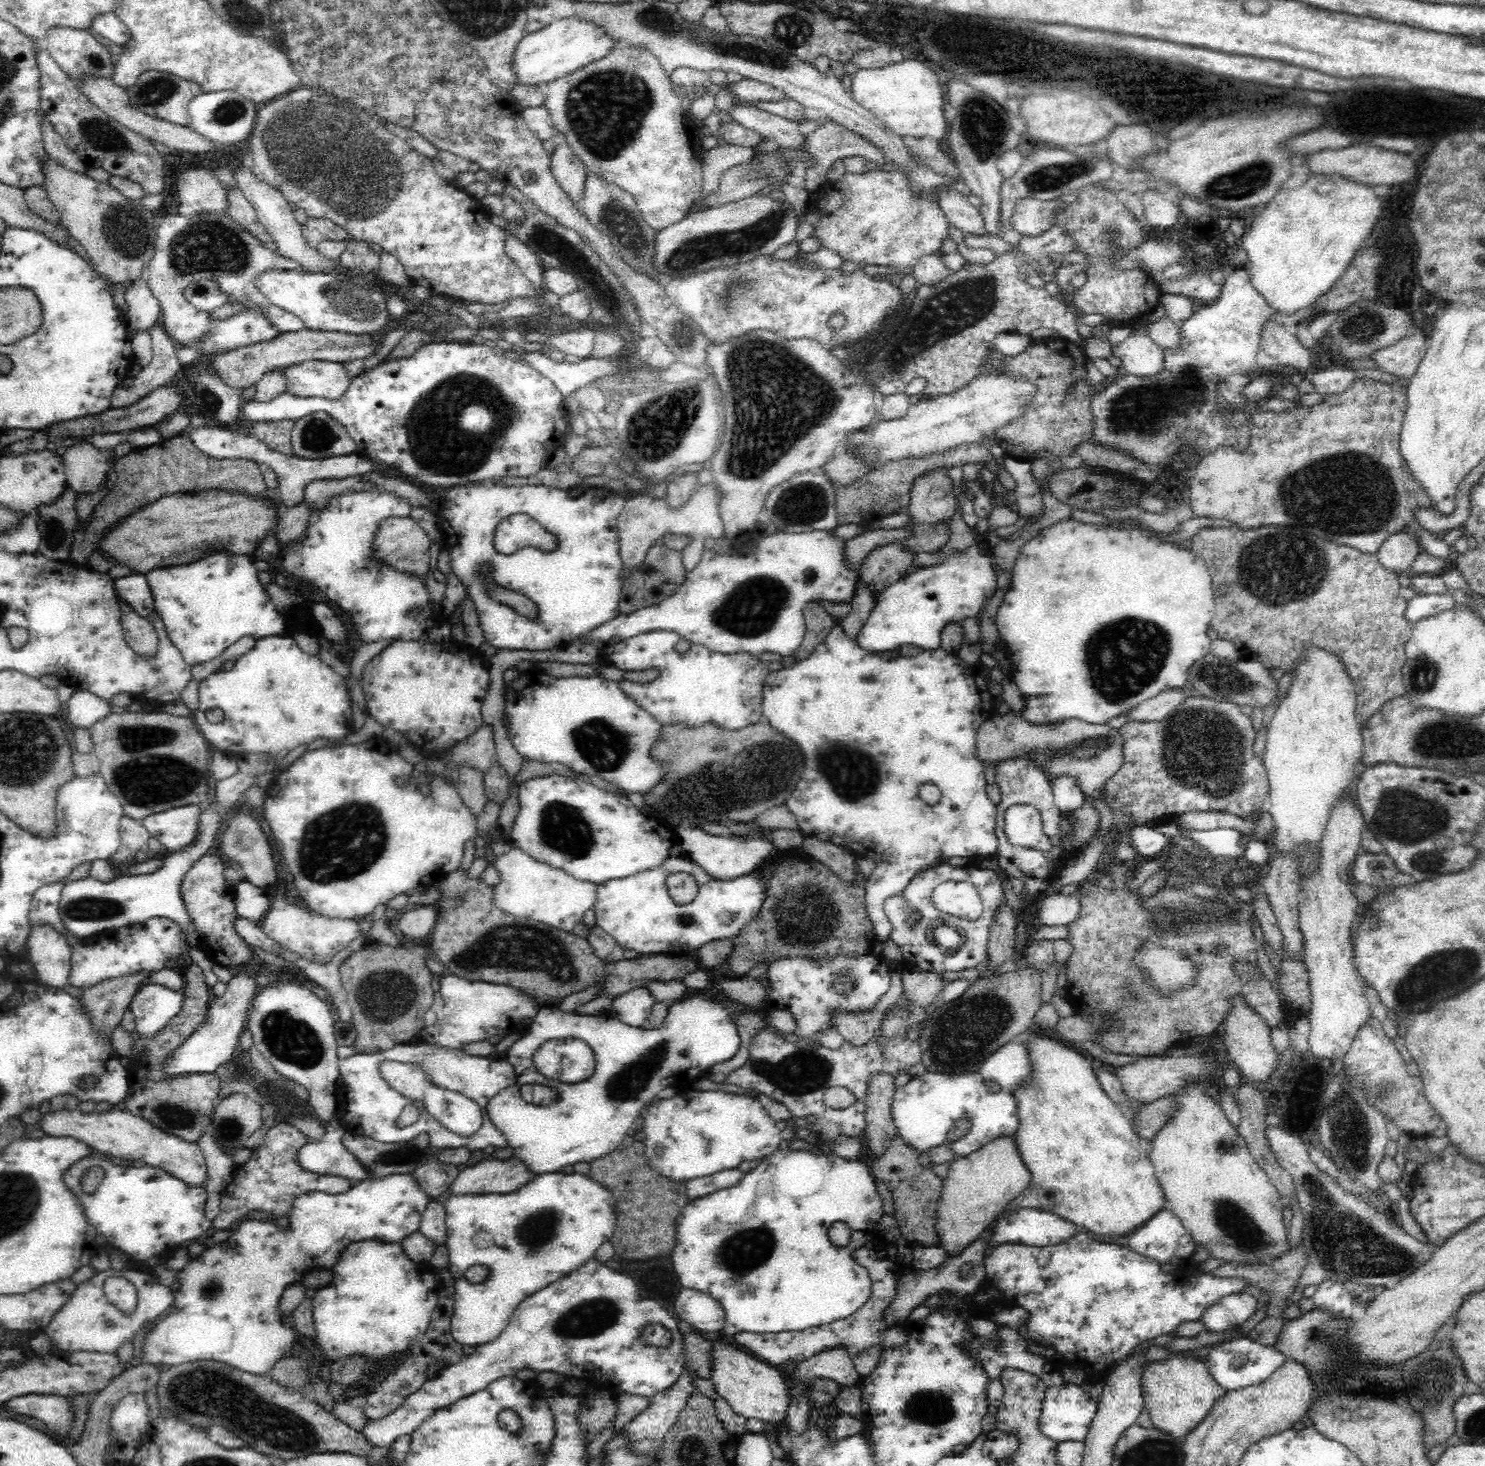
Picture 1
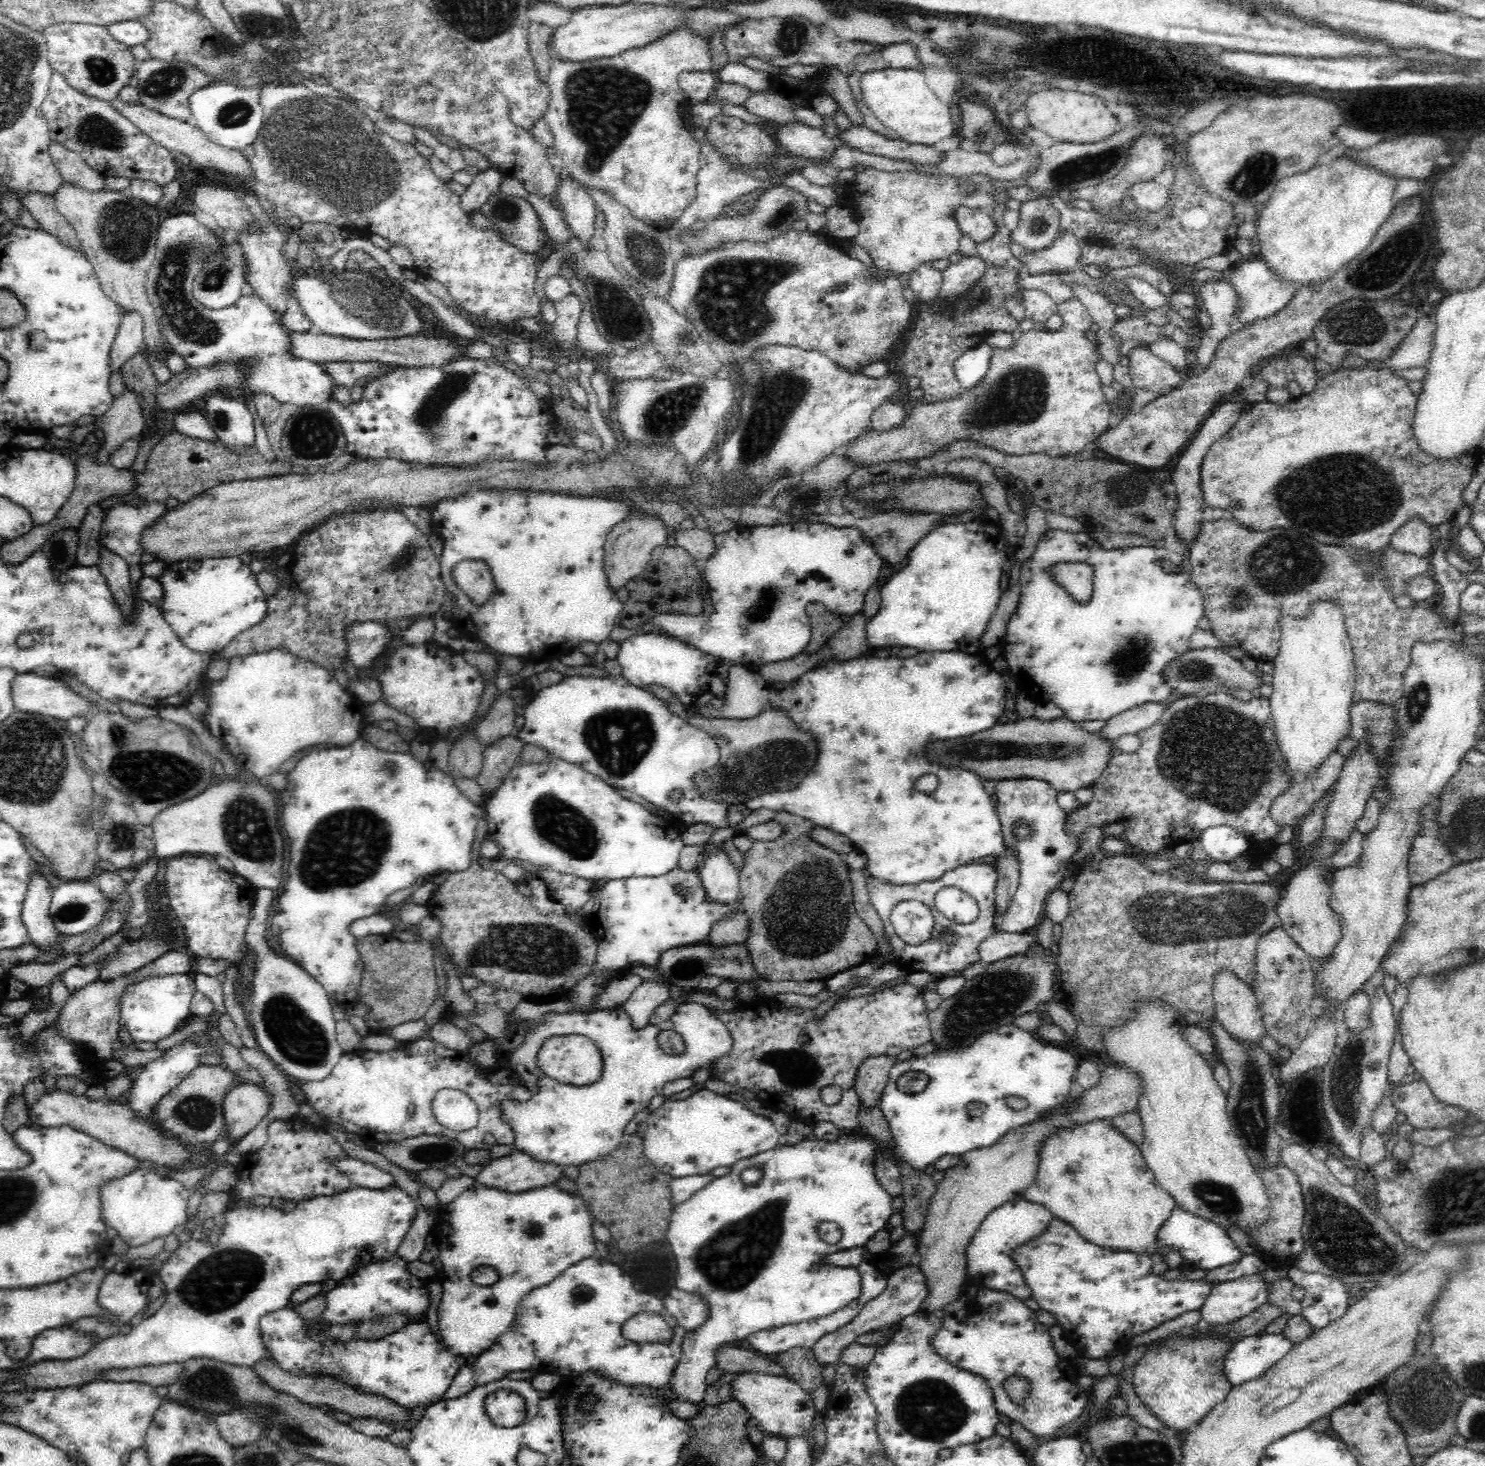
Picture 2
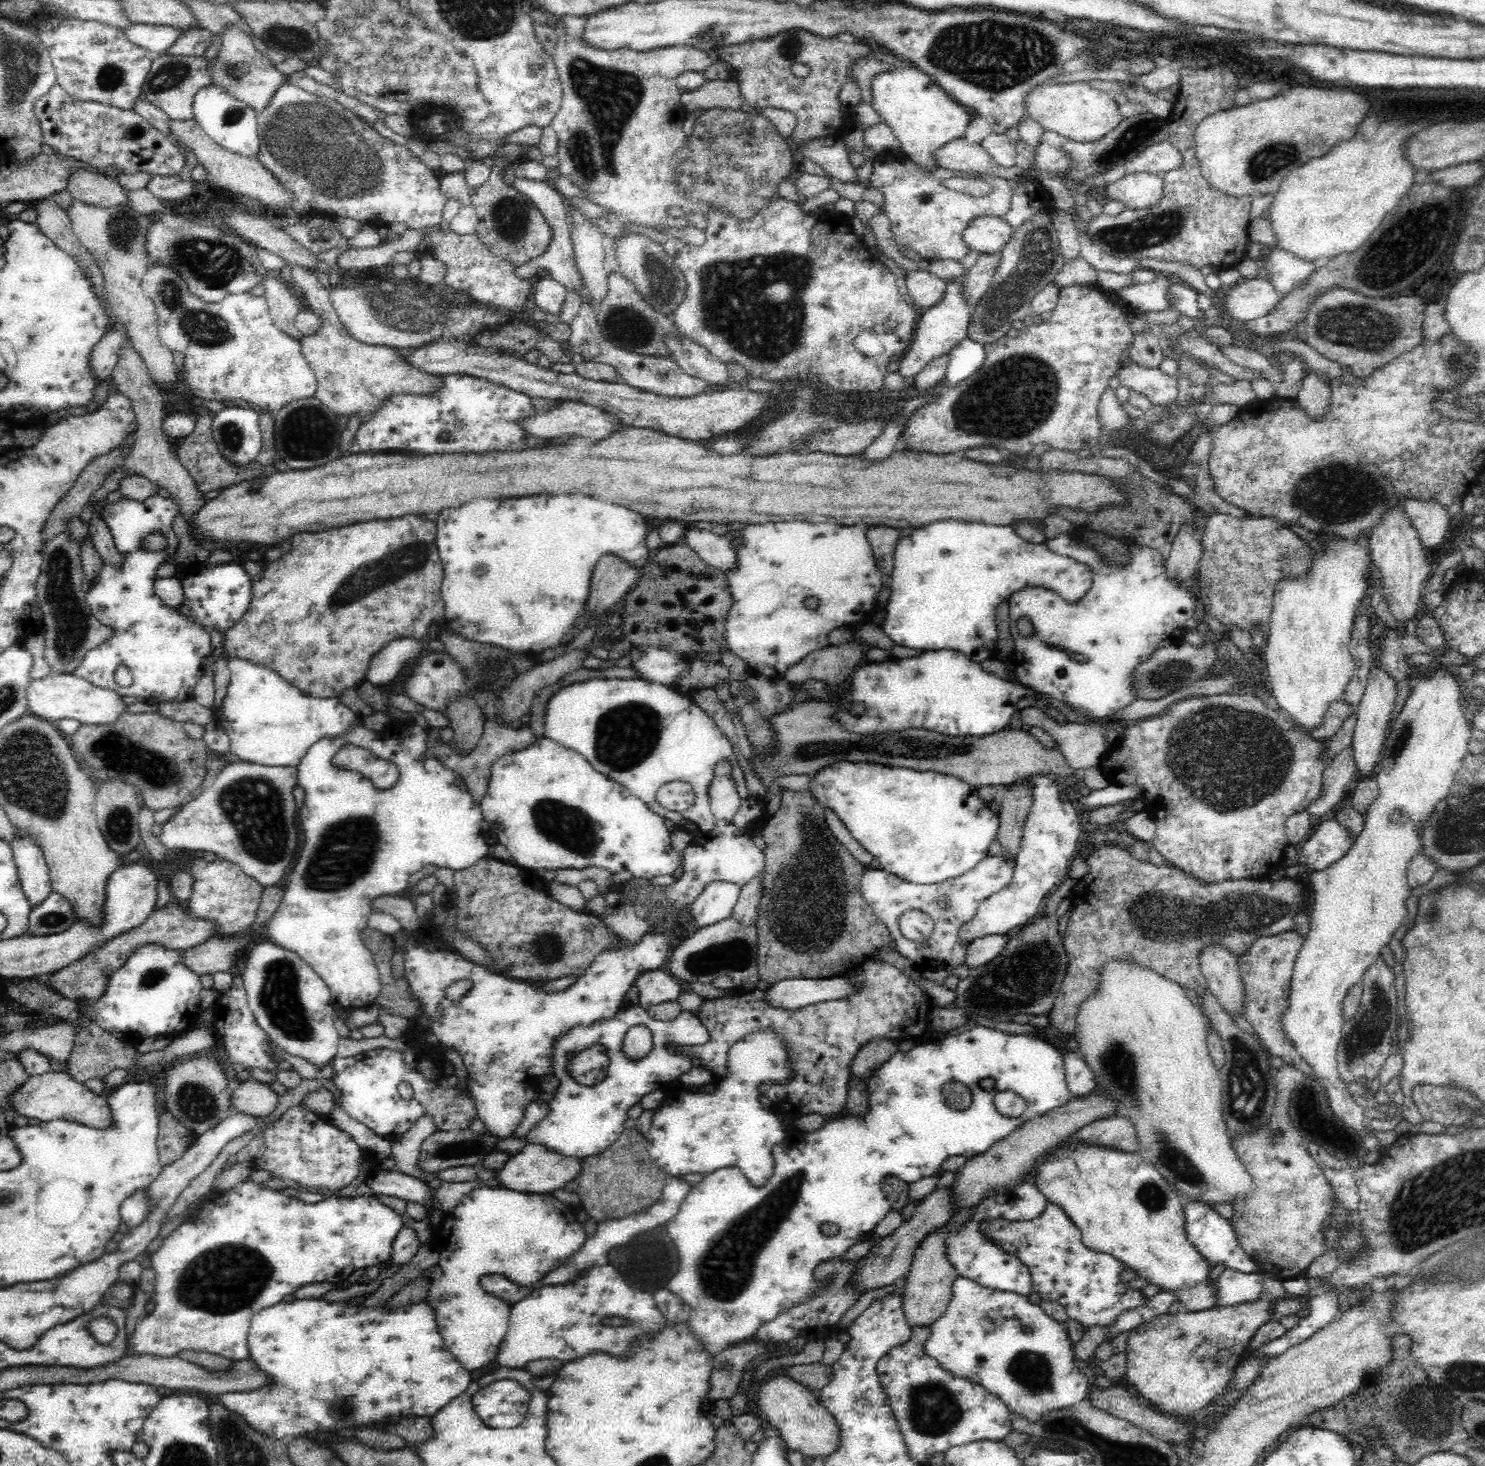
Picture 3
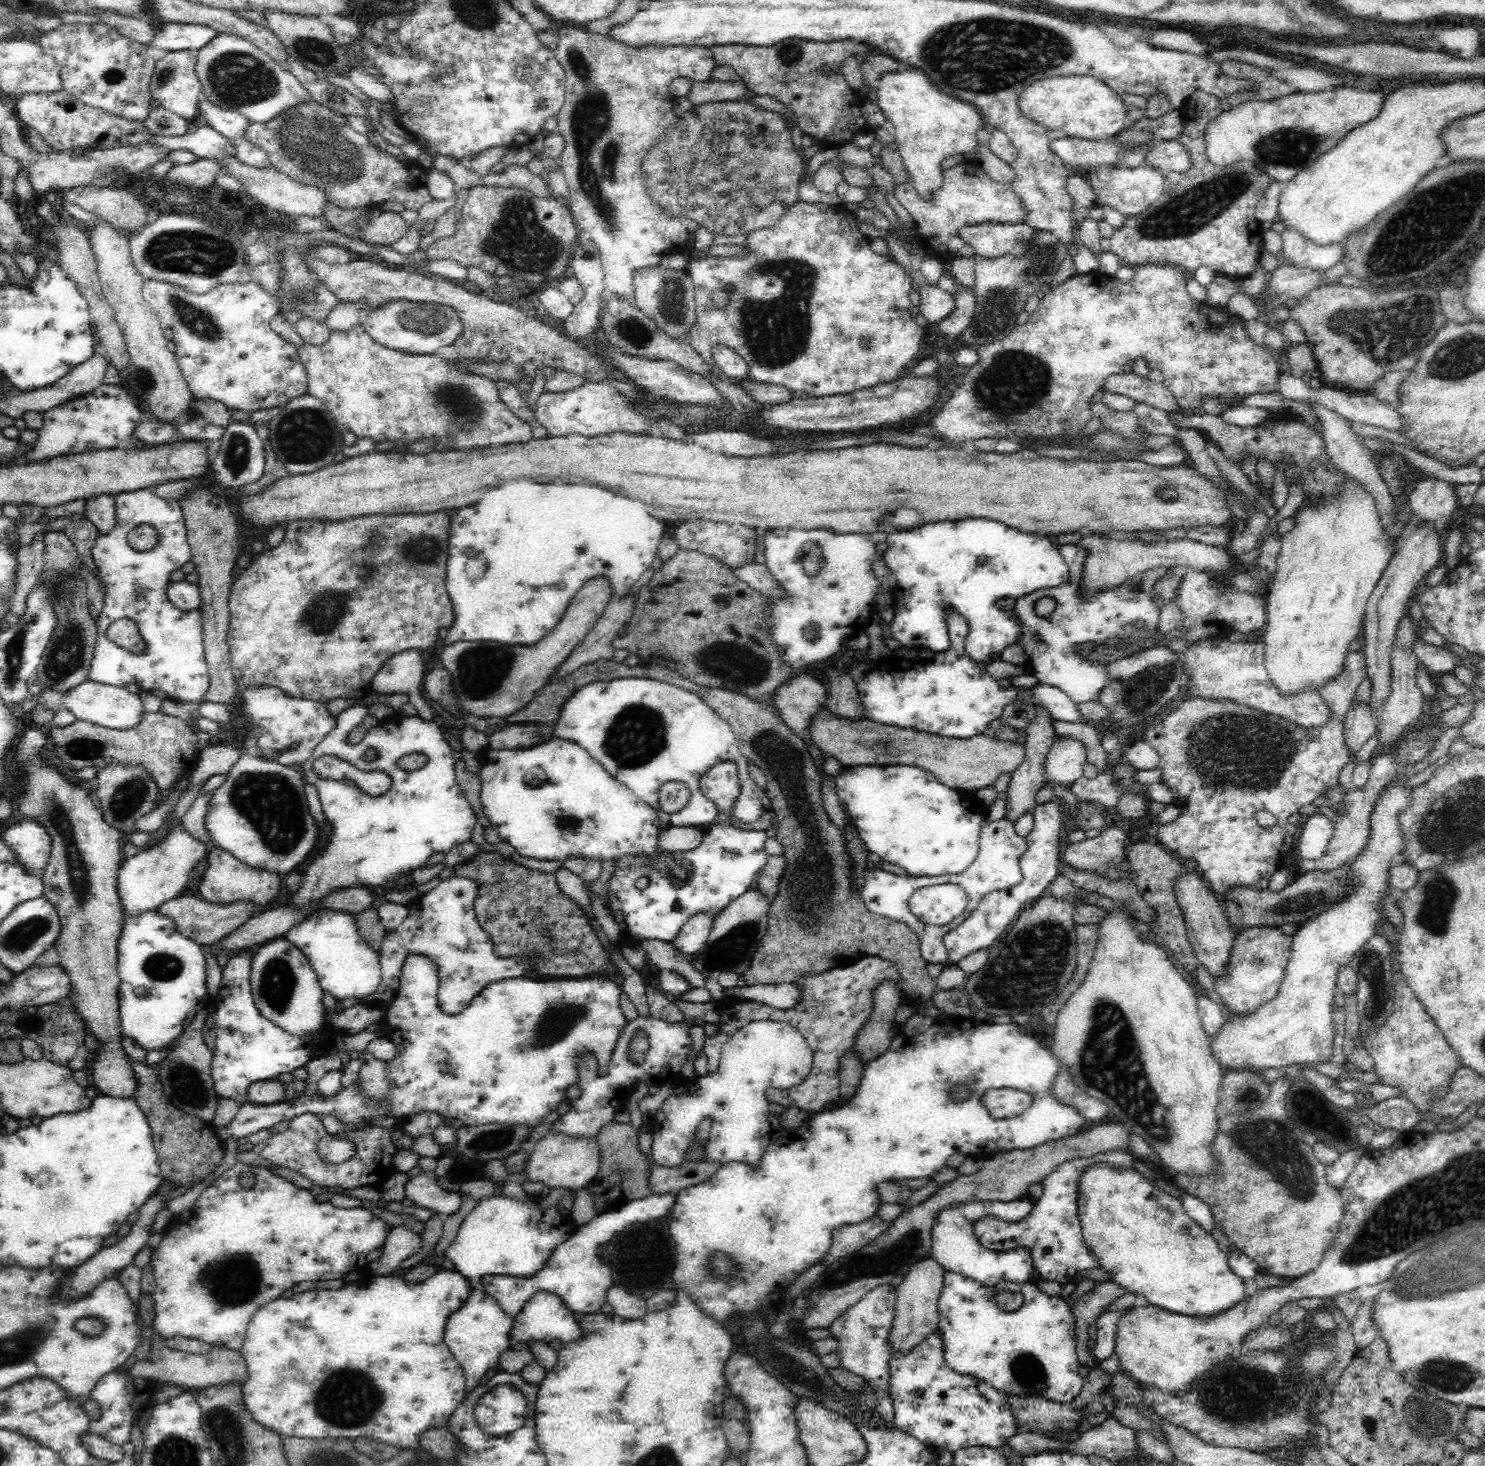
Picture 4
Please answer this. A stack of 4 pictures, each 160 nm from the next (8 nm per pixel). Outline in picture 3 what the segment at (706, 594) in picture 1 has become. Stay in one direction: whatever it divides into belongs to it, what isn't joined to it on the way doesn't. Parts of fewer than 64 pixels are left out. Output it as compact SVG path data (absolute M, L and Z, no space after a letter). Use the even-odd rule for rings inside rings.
M767 522L721 533L730 541L730 546L736 542L732 547L736 553L736 568L724 570L734 599L724 635L732 652L742 658L757 676L782 677L801 658L813 650L827 647L826 636L830 630L838 626L849 629L855 622L867 620L874 614L875 598L883 590L884 575L877 567L865 528L826 522ZM808 596L816 596L820 601L816 612L805 608L804 601Z

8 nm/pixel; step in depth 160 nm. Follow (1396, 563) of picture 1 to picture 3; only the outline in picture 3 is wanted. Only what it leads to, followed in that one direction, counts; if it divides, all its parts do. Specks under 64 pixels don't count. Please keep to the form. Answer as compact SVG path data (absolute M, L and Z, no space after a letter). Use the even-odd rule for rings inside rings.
M1418 499L1405 500L1402 504L1404 513L1425 550L1434 550L1440 546L1444 534L1449 528L1448 510L1436 501Z

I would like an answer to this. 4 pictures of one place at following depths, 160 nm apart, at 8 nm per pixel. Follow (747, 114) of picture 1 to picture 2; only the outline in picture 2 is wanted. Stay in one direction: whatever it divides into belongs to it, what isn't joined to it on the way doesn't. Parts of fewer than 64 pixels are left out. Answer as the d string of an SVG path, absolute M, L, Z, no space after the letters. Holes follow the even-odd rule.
M796 122L776 126L774 134L780 147L784 146L790 155L828 160L835 154L835 142L818 127Z

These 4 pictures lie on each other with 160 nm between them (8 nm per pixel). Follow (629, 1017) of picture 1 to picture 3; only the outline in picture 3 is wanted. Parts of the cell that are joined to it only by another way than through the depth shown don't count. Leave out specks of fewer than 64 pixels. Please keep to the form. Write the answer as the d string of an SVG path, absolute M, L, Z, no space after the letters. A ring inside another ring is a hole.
M662 969L642 973L634 985L638 989L636 1005L640 1005L646 1012L654 1005L676 1001L682 992L682 983Z

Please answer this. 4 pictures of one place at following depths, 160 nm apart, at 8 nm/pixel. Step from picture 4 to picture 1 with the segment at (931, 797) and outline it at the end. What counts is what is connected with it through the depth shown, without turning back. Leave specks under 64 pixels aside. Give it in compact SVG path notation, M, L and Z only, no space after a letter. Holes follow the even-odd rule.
M833 618L834 622L832 630L828 633L822 644L814 649L814 652L801 661L785 664L776 672L771 672L766 678L763 686L763 716L770 723L770 726L784 736L792 739L796 743L796 747L803 754L804 768L800 772L800 780L796 784L796 788L790 792L790 796L786 799L785 806L792 812L796 818L798 826L802 830L805 838L815 837L823 842L830 842L834 845L850 848L850 852L858 856L859 852L864 852L864 857L871 858L876 862L876 870L870 876L868 884L866 884L866 910L871 916L874 925L877 940L882 943L889 943L890 921L884 915L882 910L882 902L886 898L900 894L909 886L911 879L926 871L930 864L942 862L946 858L954 858L954 856L966 857L994 857L997 852L998 840L995 836L995 825L997 816L997 806L993 805L984 788L987 784L985 779L985 764L976 756L977 732L980 726L987 720L990 720L996 713L994 711L995 697L990 693L986 686L986 678L988 675L994 675L984 667L980 662L971 667L964 665L955 652L949 653L942 647L934 650L923 650L922 654L914 657L896 658L896 660L888 660L884 662L876 653L869 653L867 650L860 648L854 639L850 638L843 629L842 618ZM923 784L934 784L941 790L941 797L936 805L926 805L919 797L919 788Z

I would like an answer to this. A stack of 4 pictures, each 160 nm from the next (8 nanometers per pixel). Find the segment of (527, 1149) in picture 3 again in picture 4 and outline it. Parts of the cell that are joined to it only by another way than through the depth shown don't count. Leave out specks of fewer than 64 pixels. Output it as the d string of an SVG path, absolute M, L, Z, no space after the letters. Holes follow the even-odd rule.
M549 1131L535 1144L533 1152L524 1164L525 1181L542 1183L548 1188L570 1188L581 1190L599 1173L600 1158L596 1139L575 1139L567 1134Z

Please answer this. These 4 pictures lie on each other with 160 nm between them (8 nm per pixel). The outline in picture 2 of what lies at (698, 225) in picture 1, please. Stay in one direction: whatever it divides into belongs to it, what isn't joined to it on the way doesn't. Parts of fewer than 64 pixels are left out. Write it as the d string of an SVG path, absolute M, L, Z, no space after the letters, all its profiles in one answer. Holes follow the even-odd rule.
M778 186L762 191L760 196L754 200L754 206L746 216L717 216L712 220L705 221L702 229L686 226L686 228L679 230L673 240L682 244L682 256L697 256L720 247L721 243L739 243L745 240L768 242L769 239L776 238L782 232L792 230L792 225L796 220L806 221L807 229L814 234L826 223L826 216L825 213L811 212L806 207L806 197L800 191Z

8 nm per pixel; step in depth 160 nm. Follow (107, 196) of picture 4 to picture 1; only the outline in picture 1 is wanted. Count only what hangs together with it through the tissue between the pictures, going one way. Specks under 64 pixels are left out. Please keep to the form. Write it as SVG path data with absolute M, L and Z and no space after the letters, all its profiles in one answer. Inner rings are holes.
M42 117L43 143L46 154L55 158L62 167L83 174L87 165L80 155L74 154L66 144L64 137L56 132L54 125L50 124L48 117Z

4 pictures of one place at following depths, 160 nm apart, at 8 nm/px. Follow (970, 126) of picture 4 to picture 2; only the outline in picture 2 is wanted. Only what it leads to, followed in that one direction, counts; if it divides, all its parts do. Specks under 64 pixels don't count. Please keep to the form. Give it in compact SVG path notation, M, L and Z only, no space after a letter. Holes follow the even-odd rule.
M888 67L868 70L860 76L860 92L862 102L868 106L874 117L886 128L897 132L902 141L931 145L955 134L950 108L928 87L920 69L896 70Z

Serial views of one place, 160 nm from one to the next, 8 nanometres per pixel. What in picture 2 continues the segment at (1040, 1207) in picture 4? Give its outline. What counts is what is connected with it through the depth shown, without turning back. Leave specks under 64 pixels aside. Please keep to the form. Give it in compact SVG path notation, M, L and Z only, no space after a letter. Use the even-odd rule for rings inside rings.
M1052 1219L1048 1225L1048 1228L1035 1239L1032 1239L1030 1242L1021 1243L1019 1247L1016 1247L1012 1251L1012 1261L1018 1265L1020 1271L1022 1271L1022 1277L1024 1277L1025 1284L1029 1287L1031 1298L1038 1303L1040 1310L1050 1313L1056 1319L1056 1323L1070 1340L1072 1347L1076 1349L1079 1356L1088 1359L1107 1359L1110 1354L1114 1354L1118 1351L1123 1351L1123 1344L1142 1334L1143 1332L1150 1332L1153 1328L1160 1326L1160 1324L1168 1323L1174 1320L1186 1312L1201 1312L1202 1305L1206 1298L1212 1294L1214 1287L1222 1282L1208 1282L1203 1280L1201 1276L1197 1280L1190 1279L1165 1279L1162 1275L1158 1275L1152 1272L1152 1267L1154 1265L1153 1258L1150 1258L1147 1254L1136 1254L1128 1251L1120 1251L1114 1249L1105 1249L1101 1246L1096 1246L1092 1242L1088 1242L1074 1227L1071 1227L1068 1223L1061 1221L1060 1219Z

